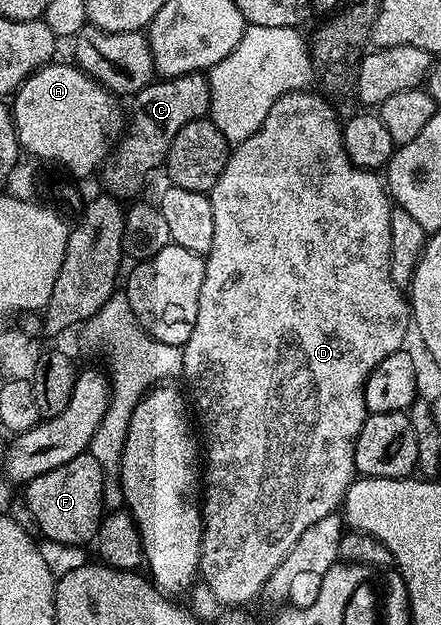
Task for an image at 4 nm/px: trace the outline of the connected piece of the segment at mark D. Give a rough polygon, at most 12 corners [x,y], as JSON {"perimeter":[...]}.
{"perimeter":[[291,91],[234,144],[182,382],[202,582],[262,596],[413,327],[393,203]]}

